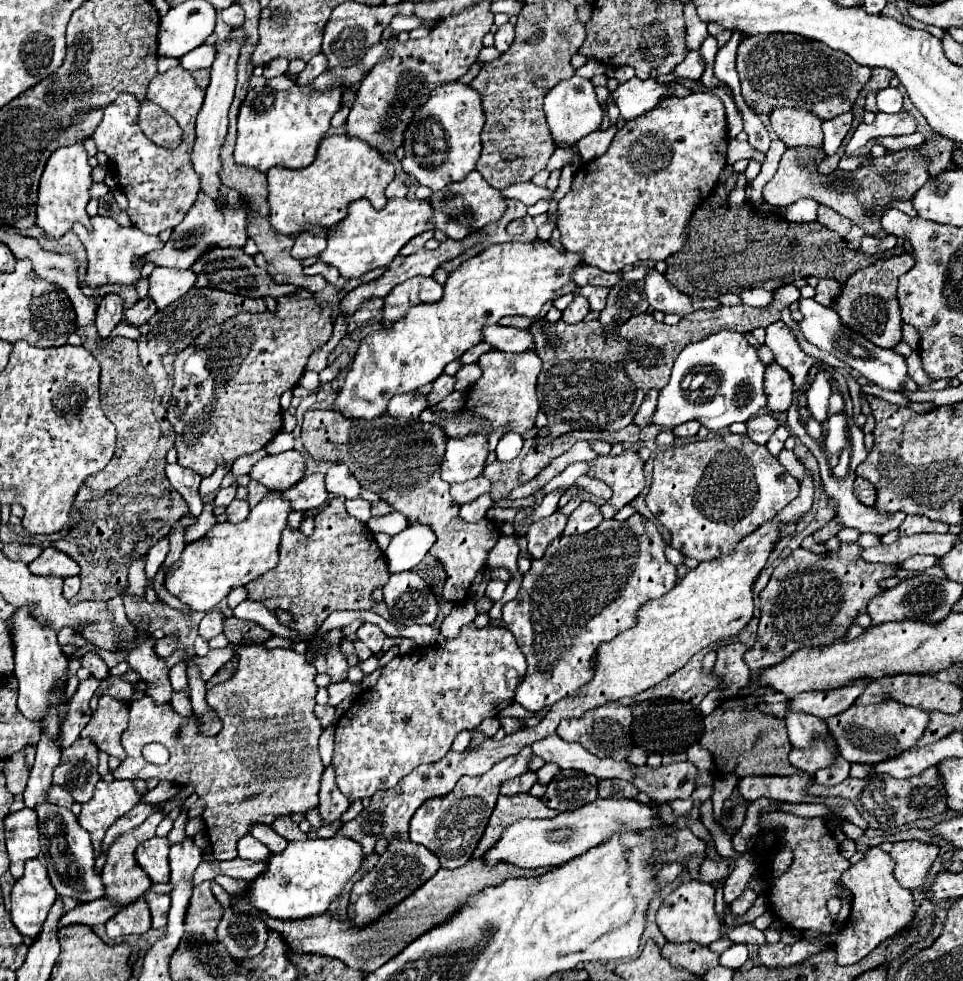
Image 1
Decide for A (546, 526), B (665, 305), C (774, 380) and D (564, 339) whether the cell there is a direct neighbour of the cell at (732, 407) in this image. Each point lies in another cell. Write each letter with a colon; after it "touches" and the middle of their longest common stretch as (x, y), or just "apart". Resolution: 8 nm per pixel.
A: apart
B: apart
C: touches (763, 388)
D: touches (692, 343)

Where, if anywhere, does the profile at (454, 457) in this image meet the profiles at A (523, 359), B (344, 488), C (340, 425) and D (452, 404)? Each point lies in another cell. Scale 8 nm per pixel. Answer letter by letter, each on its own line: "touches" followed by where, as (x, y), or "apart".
A: touches (468, 435)
B: apart
C: touches (440, 465)
D: apart

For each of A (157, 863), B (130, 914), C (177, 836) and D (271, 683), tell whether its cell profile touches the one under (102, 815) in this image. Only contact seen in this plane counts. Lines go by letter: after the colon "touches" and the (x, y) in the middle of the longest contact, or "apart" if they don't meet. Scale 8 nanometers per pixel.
A: apart
B: apart
C: apart
D: touches (124, 779)

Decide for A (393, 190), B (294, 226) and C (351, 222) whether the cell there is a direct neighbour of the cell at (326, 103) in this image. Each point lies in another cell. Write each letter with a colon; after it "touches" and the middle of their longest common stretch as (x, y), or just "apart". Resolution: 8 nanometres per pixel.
A: apart
B: touches (302, 167)
C: apart

